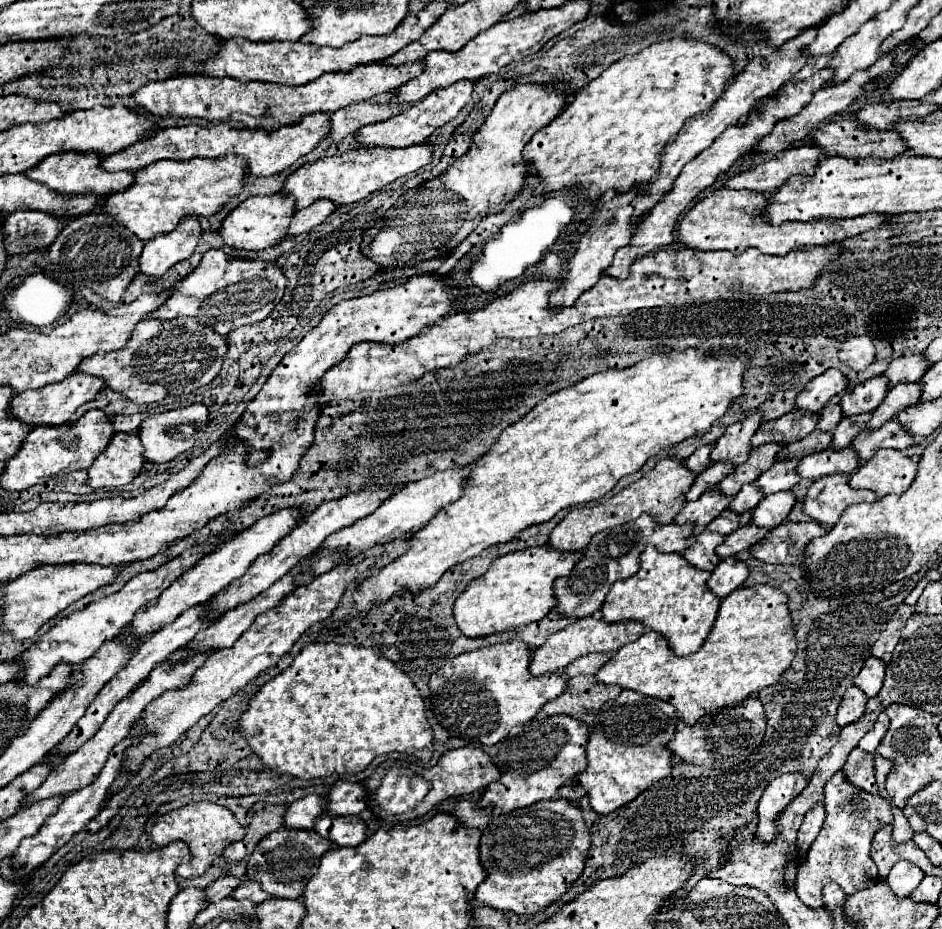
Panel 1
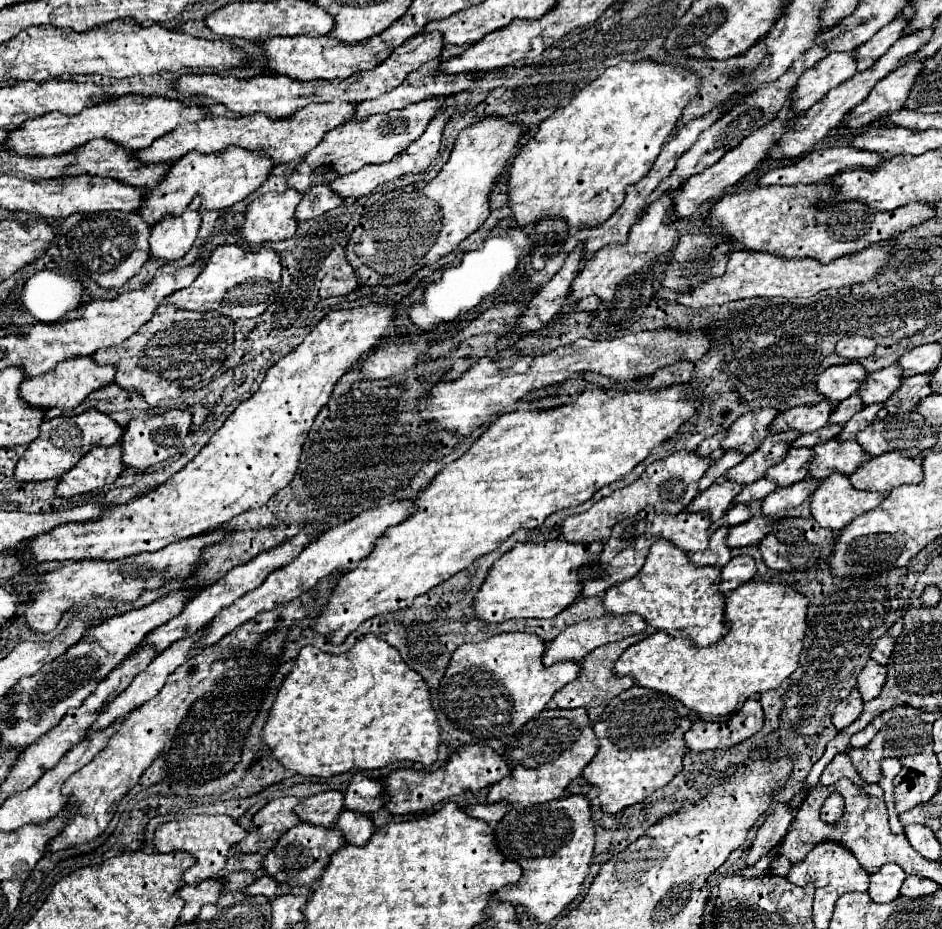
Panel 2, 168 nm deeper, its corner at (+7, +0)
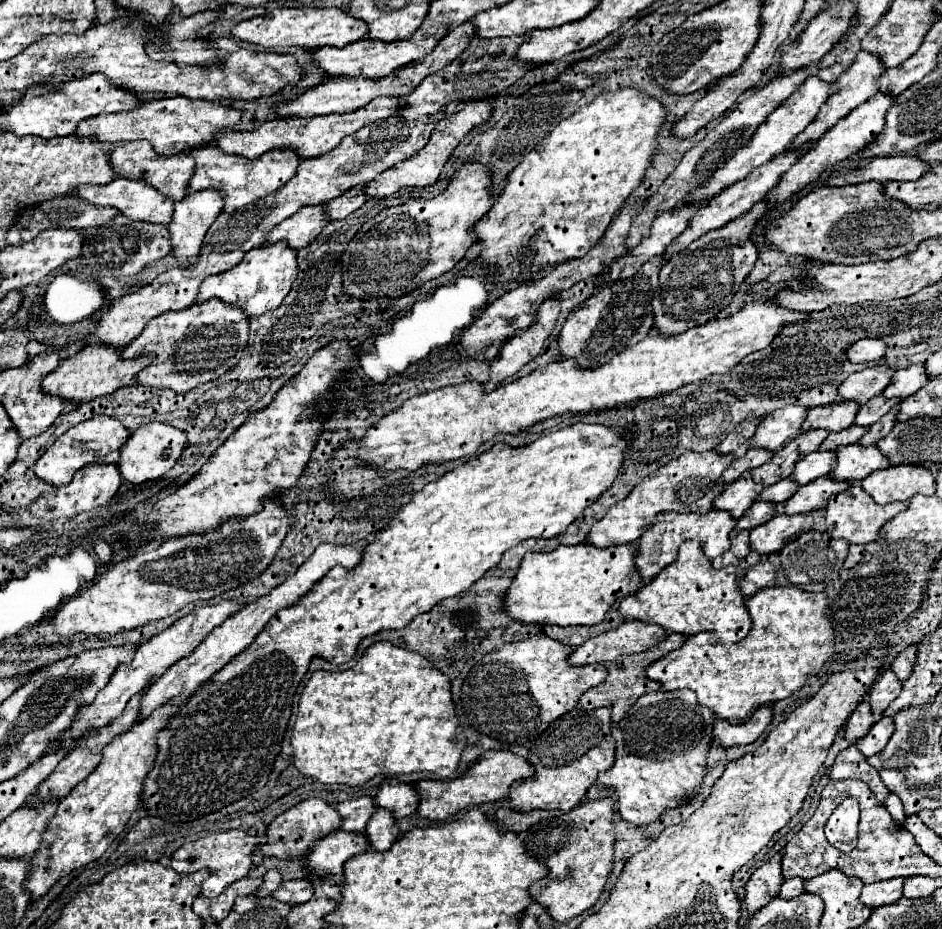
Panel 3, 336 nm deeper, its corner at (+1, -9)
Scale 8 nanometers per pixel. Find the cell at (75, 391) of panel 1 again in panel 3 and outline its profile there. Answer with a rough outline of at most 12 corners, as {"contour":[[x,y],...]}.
{"contour":[[86,344],[44,378],[66,402],[90,402],[134,384],[154,354],[122,358]]}

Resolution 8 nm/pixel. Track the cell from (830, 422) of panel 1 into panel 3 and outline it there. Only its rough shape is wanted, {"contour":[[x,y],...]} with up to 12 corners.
{"contour":[[882,394],[862,404],[854,424],[872,426],[902,398]]}

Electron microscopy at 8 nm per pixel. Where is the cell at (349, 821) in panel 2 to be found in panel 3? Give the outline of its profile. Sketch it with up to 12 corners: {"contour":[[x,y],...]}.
{"contour":[[378,808],[366,836],[370,848],[384,852],[400,838],[390,810]]}

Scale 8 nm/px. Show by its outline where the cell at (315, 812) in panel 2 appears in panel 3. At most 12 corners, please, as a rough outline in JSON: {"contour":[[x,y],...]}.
{"contour":[[370,796],[340,802],[342,830],[364,832],[378,808]]}

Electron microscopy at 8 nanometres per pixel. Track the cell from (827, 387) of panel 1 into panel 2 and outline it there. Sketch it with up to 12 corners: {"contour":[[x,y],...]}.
{"contour":[[858,363],[828,367],[816,391],[840,403],[856,393],[866,371]]}

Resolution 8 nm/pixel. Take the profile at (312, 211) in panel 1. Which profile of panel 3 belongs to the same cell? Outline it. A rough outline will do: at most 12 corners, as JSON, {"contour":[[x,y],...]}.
{"contour":[[364,184],[324,204],[330,220],[342,220],[366,202]]}

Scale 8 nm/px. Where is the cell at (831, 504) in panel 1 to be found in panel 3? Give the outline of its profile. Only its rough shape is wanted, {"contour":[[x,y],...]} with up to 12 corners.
{"contour":[[860,482],[830,498],[832,538],[868,544],[908,502],[876,504]]}

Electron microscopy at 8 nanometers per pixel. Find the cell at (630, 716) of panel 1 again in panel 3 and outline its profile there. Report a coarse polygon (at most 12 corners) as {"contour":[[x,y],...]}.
{"contour":[[694,692],[638,698],[598,780],[626,822],[694,798],[716,714]]}

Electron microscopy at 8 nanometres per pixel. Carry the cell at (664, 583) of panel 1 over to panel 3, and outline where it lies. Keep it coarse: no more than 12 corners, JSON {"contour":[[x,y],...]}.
{"contour":[[700,542],[640,592],[624,618],[734,644],[752,628],[736,566],[714,570]]}

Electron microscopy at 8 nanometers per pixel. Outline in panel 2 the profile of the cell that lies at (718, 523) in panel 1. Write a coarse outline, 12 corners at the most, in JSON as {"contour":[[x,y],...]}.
{"contour":[[732,505],[724,513],[728,525],[750,519],[748,505]]}

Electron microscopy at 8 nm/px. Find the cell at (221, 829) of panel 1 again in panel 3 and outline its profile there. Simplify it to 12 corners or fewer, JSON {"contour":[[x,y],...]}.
{"contour":[[214,832],[172,856],[178,874],[202,868],[206,898],[216,898],[252,868],[258,838]]}

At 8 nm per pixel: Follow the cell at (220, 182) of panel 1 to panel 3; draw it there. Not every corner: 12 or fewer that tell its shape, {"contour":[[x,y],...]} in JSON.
{"contour":[[194,150],[188,192],[222,192],[226,212],[274,194],[296,174],[294,150],[254,160]]}

